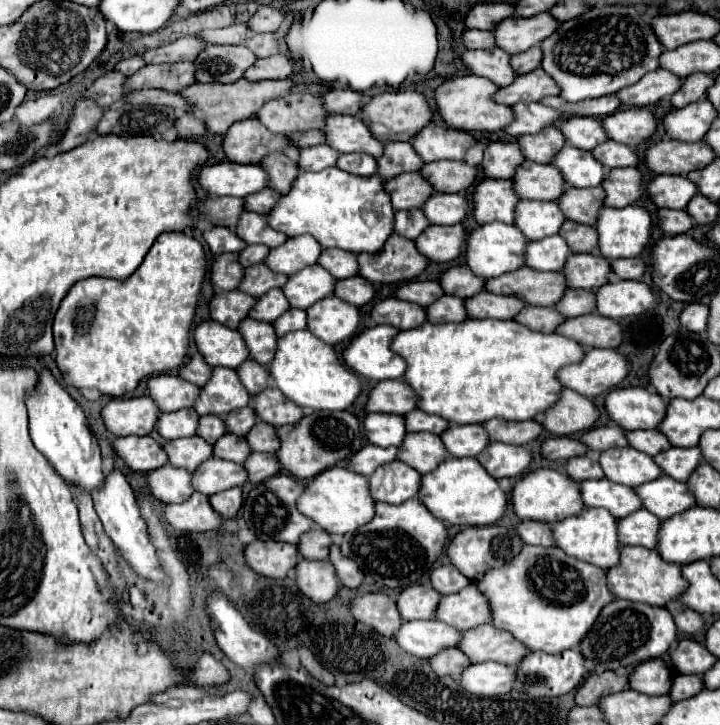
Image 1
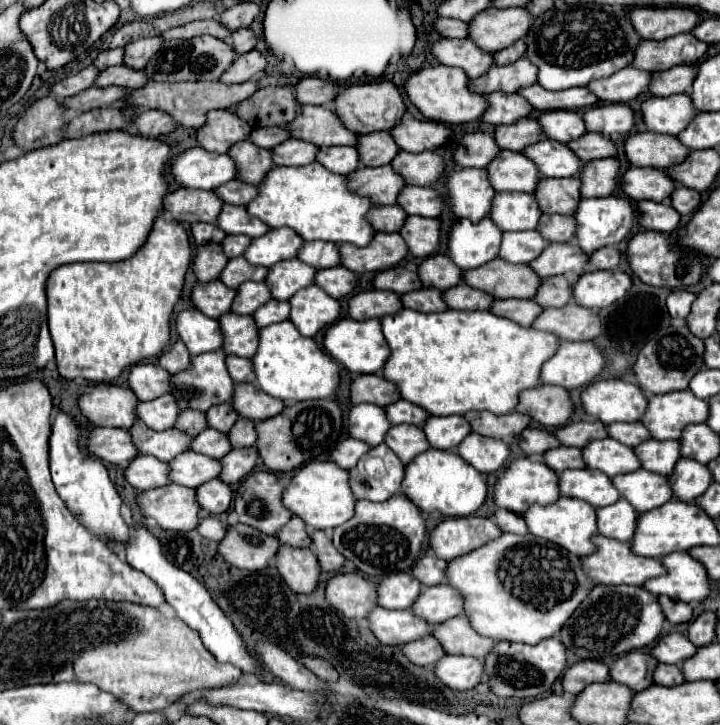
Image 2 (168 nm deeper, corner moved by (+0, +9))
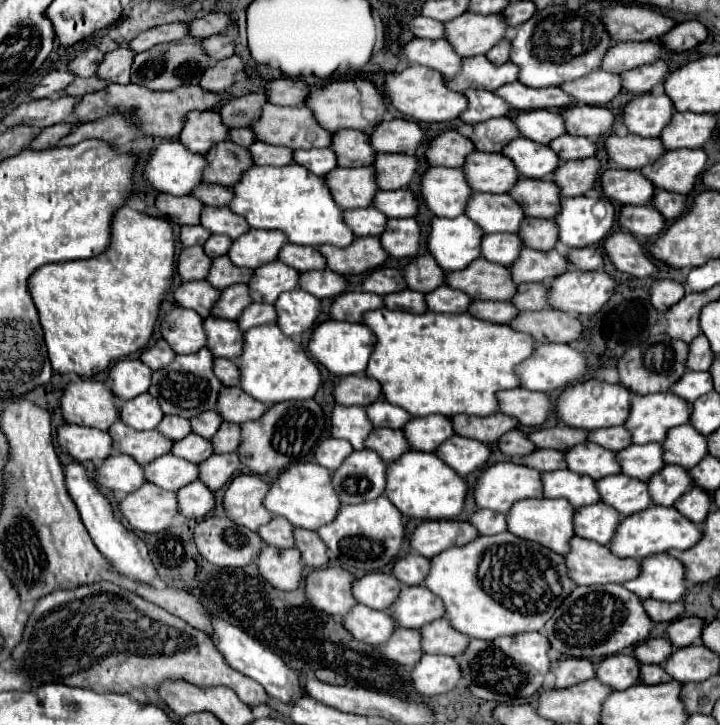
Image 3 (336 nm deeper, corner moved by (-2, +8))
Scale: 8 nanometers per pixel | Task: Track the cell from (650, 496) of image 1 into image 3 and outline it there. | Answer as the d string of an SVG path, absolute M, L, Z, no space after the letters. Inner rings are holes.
M625 474L605 476L597 480L595 486L599 490L601 502L615 508L621 516L635 514L637 510L645 510L651 504L645 482L627 478Z

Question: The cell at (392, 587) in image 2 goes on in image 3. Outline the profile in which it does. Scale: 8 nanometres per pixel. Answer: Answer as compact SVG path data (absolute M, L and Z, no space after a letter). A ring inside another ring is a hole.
M369 572L353 582L355 600L373 610L389 610L391 600L395 600L397 594L399 594L399 580L391 578L391 574Z

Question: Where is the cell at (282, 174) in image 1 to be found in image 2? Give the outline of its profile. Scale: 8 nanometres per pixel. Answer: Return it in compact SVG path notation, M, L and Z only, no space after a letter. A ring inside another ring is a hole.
M251 141L237 143L229 155L241 165L241 181L247 181L251 185L261 185L271 171L273 163L273 151L257 147Z

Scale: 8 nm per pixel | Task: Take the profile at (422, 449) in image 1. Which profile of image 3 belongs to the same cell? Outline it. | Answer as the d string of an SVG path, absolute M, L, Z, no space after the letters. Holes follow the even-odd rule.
M373 428L365 440L365 448L377 452L381 456L381 460L385 460L389 464L389 462L395 462L403 452L407 452L409 444L401 430Z

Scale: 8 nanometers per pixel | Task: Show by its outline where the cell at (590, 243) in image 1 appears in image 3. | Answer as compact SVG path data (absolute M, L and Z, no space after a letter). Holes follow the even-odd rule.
M525 218L517 234L523 240L523 246L533 250L551 250L559 240L555 222L541 218Z

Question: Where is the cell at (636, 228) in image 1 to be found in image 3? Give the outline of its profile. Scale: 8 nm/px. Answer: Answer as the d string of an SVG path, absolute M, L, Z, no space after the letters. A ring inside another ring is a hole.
M587 196L561 198L561 206L555 216L555 224L559 228L559 242L563 242L569 248L593 246L603 242L613 222L615 222L615 208L607 198L587 198Z

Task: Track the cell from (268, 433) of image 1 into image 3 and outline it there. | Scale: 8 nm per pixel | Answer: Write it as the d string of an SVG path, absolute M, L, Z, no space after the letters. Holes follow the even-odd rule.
M223 422L219 426L219 432L211 438L211 444L215 454L235 452L239 448L239 426L231 422Z

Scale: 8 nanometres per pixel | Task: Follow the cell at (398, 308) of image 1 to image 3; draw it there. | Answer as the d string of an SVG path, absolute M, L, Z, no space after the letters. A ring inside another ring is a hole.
M343 292L339 294L331 308L329 316L333 320L345 320L345 322L361 322L363 312L383 308L381 296L369 294L369 292Z

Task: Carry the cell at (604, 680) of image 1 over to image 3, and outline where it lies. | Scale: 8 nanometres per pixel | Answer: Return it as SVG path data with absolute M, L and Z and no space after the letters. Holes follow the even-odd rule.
M565 658L557 662L555 668L555 688L569 688L579 682L593 678L595 666L583 658Z

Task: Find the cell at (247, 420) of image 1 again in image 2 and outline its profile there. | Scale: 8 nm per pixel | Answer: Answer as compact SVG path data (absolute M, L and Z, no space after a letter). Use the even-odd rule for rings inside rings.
M221 403L221 405L213 405L213 409L207 411L207 421L209 427L229 433L229 429L235 425L235 421L239 419L239 413L231 407L231 403Z

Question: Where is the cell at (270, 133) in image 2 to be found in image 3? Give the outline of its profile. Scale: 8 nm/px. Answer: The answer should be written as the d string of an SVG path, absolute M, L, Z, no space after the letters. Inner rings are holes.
M233 128L233 130L229 130L229 140L239 144L239 146L249 148L251 142L255 140L255 134L251 134L249 128Z

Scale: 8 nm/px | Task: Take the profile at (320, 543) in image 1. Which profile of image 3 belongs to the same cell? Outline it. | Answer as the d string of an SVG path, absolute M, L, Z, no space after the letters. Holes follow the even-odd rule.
M275 516L271 522L263 524L257 534L263 538L265 544L275 546L275 548L293 548L295 540L293 540L293 526L285 520Z

